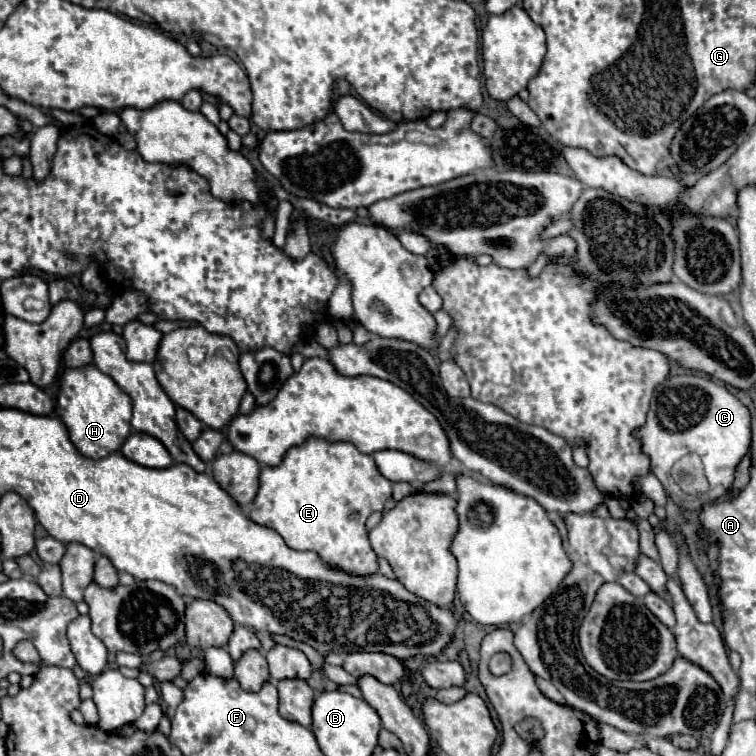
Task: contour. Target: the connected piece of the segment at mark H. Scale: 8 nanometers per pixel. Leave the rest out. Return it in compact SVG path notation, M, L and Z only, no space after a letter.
M94 365L66 369L60 377L58 415L68 427L76 449L90 459L102 459L120 451L122 443L130 435L132 399L114 383L112 377L106 377Z

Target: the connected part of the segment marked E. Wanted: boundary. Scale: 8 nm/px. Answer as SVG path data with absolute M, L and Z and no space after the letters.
M310 437L302 445L290 447L280 465L262 467L260 491L252 503L250 519L262 527L274 529L294 551L316 551L328 565L346 569L348 573L370 575L378 571L378 563L364 523L368 515L380 511L390 497L392 483L382 477L372 455L360 453L348 441L326 441Z

